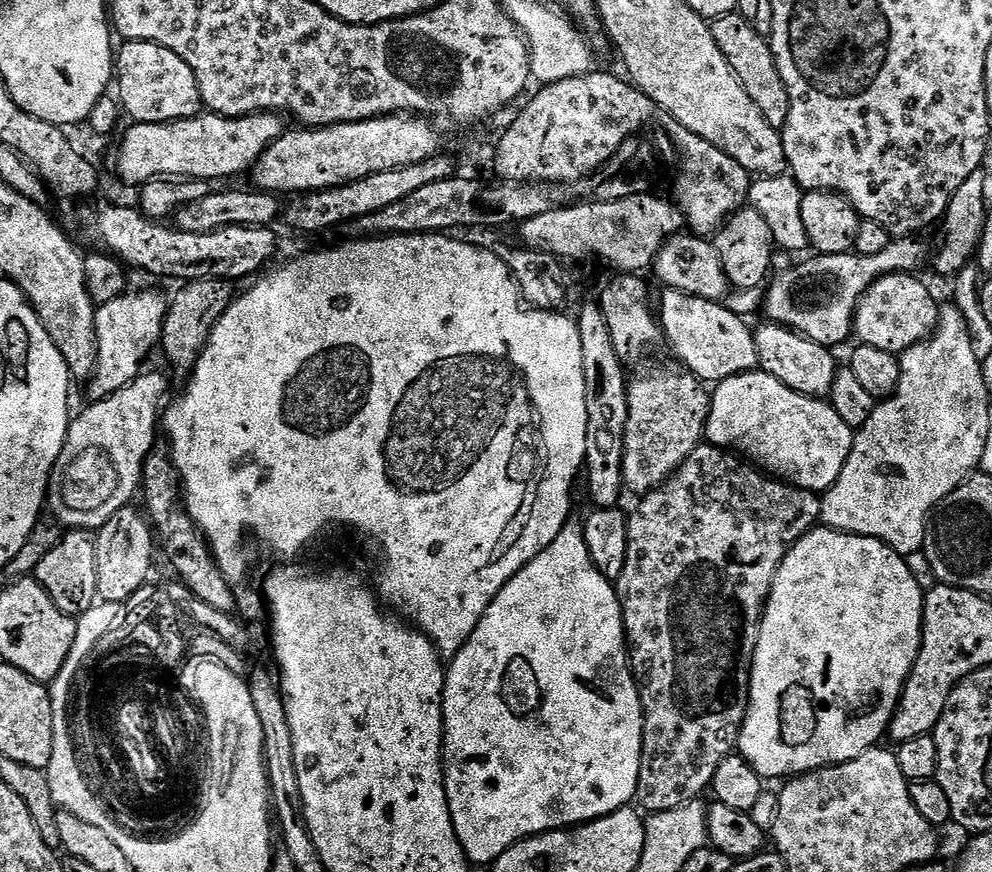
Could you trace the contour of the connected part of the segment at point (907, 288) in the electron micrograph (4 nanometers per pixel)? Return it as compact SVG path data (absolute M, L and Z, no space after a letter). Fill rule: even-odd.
M892 272L888 276L881 276L869 286L860 299L852 323L855 339L858 338L860 344L903 354L910 350L910 346L921 344L936 331L940 322L941 305L936 304L931 290L920 278L919 275L907 272Z

